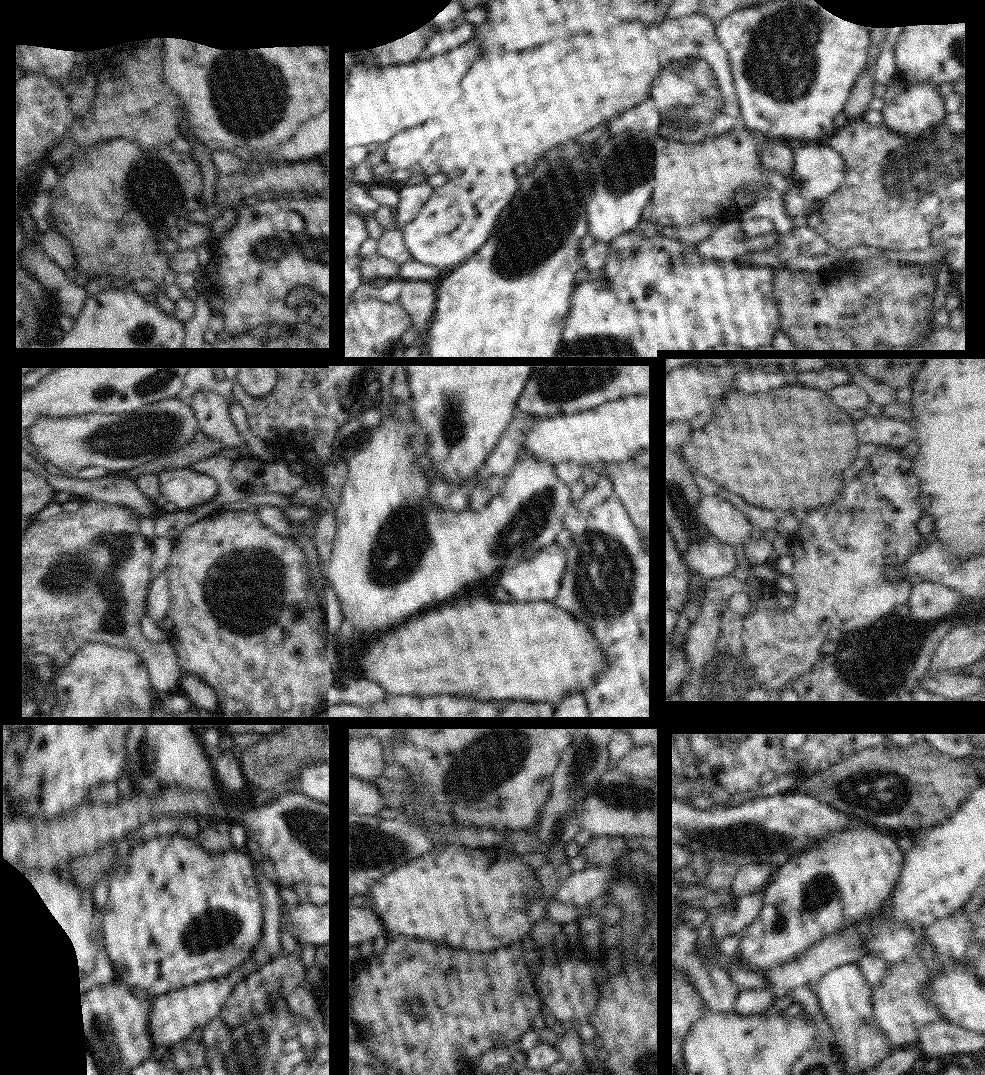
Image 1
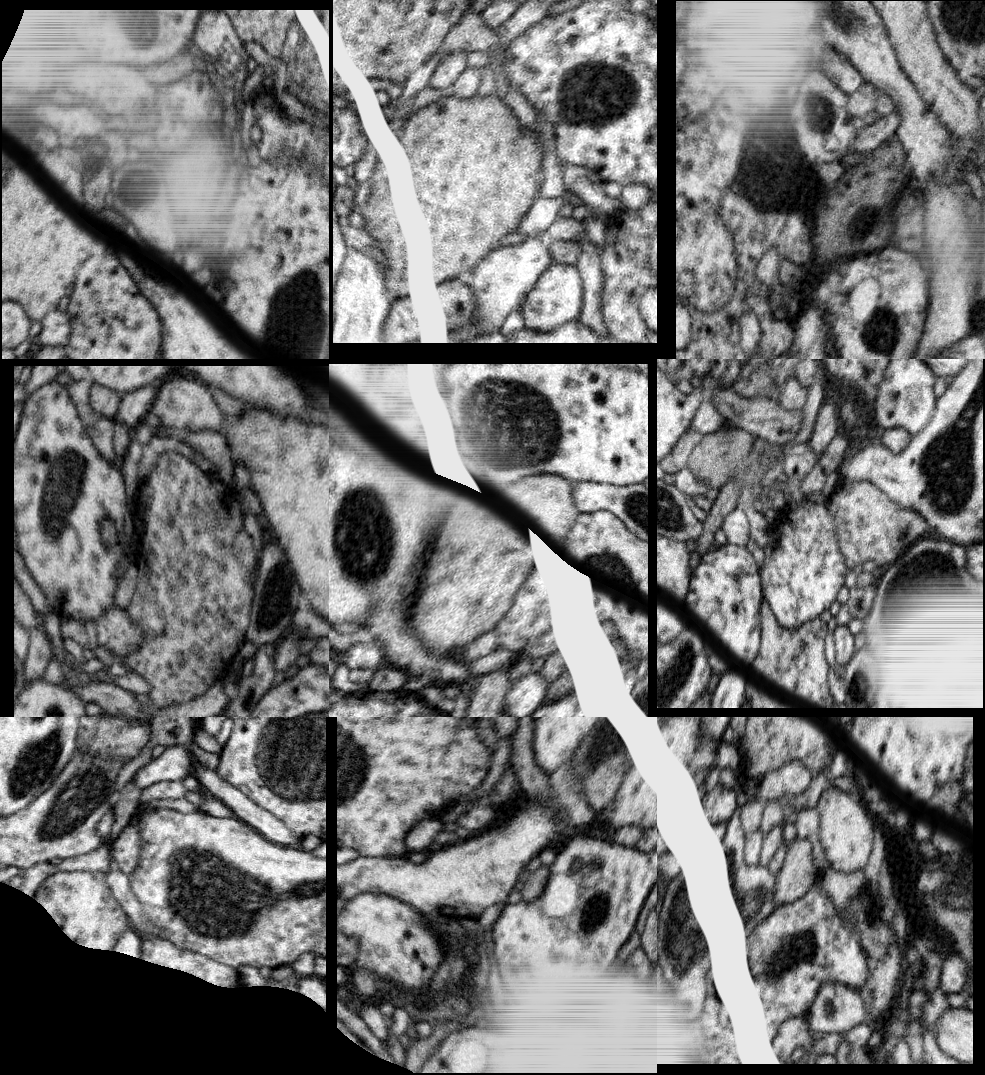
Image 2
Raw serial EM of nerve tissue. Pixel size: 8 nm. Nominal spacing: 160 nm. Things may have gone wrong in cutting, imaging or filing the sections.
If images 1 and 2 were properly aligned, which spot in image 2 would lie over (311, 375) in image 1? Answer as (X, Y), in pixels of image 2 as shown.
(176, 583)

